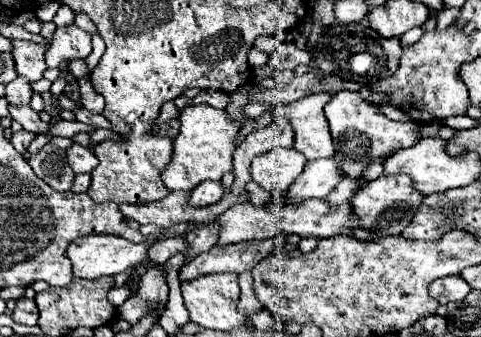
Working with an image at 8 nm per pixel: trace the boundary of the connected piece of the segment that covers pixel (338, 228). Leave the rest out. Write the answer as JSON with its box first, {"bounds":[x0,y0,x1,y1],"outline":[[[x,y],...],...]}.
{"bounds":[217,199,357,245],"outline":[[[307,199],[301,205],[275,205],[275,207],[255,207],[251,203],[235,203],[231,205],[225,213],[217,217],[221,223],[221,233],[219,233],[219,245],[229,245],[229,243],[239,243],[239,241],[251,241],[251,239],[269,239],[279,233],[283,235],[299,235],[299,237],[315,237],[315,239],[325,239],[333,235],[357,235],[357,217],[353,217],[353,207],[351,201],[345,201],[341,205],[329,205],[321,199]]]}

